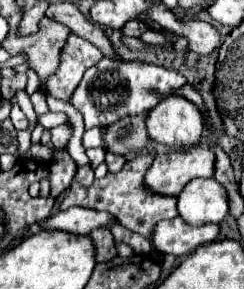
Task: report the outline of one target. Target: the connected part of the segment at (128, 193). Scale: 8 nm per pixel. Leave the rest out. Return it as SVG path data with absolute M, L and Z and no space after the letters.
M138 155L132 161L128 161L120 173L116 175L106 175L104 179L96 179L90 187L82 187L78 183L72 183L70 189L66 191L60 209L68 209L68 207L88 207L88 209L96 209L96 211L108 211L112 213L124 227L128 227L134 233L144 235L146 239L152 235L152 227L162 221L162 219L174 219L176 213L176 197L156 197L154 193L148 193L142 187L142 177L148 169L148 165L152 165L152 157L150 155Z

